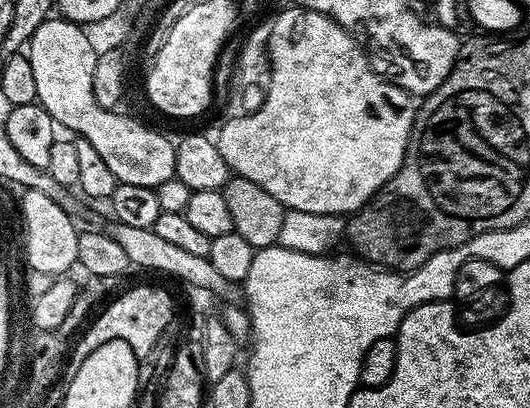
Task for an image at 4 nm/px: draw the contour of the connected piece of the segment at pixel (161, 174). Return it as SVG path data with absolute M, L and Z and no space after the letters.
M68 19L45 20L30 36L28 55L32 62L32 74L36 78L37 103L54 120L55 125L75 132L75 137L92 142L92 146L104 158L108 170L116 174L119 184L144 186L156 189L158 184L175 177L175 141L162 132L153 132L146 124L121 116L121 111L111 110L96 102L94 71L98 55L93 52L85 27Z

